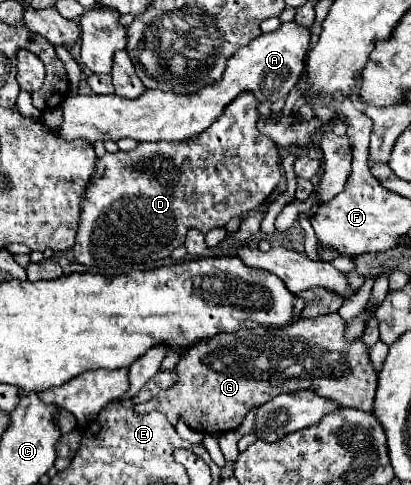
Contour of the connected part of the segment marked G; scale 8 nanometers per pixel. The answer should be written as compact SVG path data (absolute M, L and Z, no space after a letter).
M326 314L326 316L316 316L316 318L300 318L298 322L284 328L258 326L258 328L240 330L234 334L216 334L216 338L210 338L208 342L200 342L192 346L174 368L174 372L178 374L178 380L168 390L152 398L150 402L134 406L134 412L144 414L150 410L158 410L166 414L172 426L176 426L182 420L192 430L214 434L214 436L236 430L252 408L266 404L278 394L292 394L296 390L312 390L314 394L320 394L322 398L330 398L338 402L340 406L370 412L374 404L378 376L372 368L372 362L368 358L368 348L364 346L364 342L356 340L348 344L344 340L344 328L346 328L346 322L340 318L340 314Z

